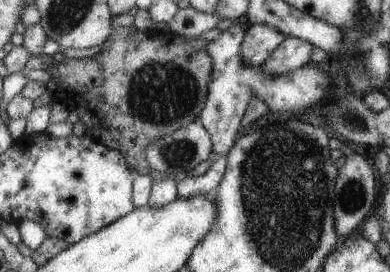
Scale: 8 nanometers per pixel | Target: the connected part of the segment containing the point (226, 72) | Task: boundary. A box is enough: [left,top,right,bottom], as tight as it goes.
[197,20,329,156]

